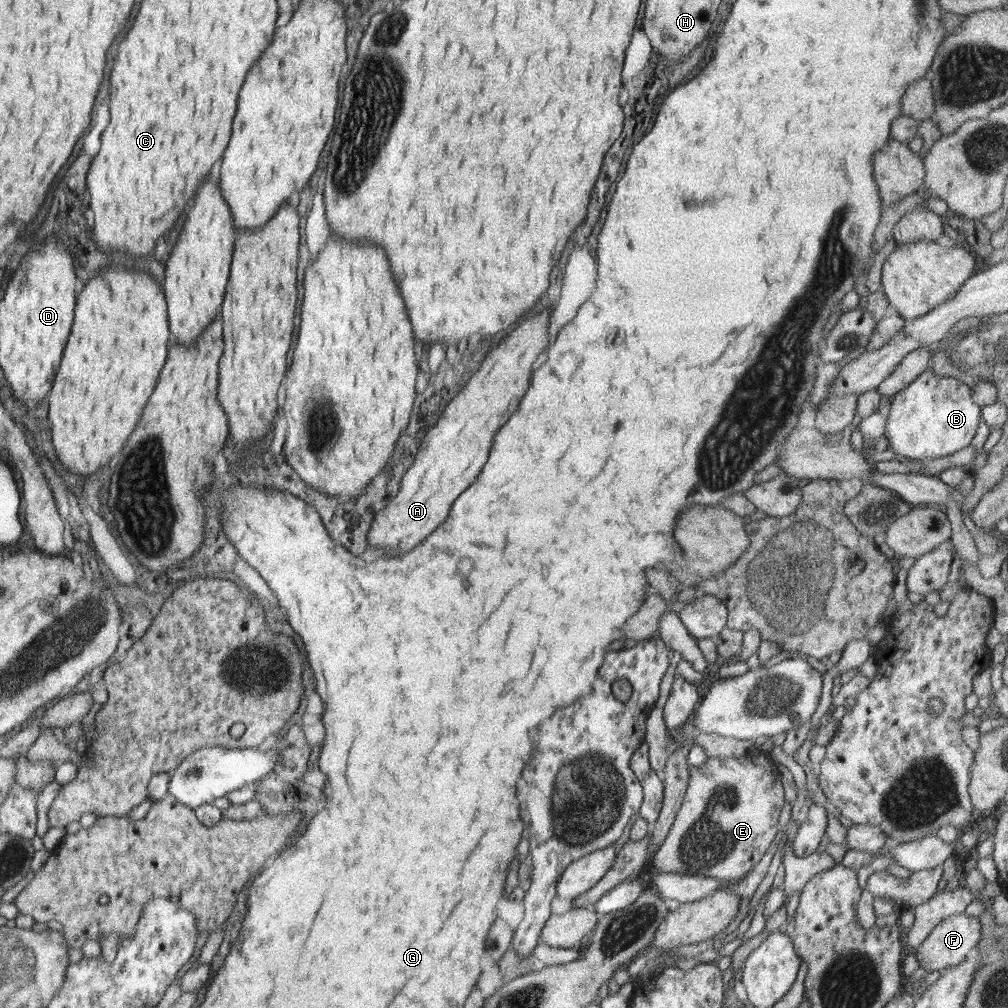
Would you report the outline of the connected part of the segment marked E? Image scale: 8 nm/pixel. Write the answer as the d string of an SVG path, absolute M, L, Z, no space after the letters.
M752 747L746 754L741 757L712 757L708 758L706 763L699 767L689 767L689 785L686 789L683 804L678 809L674 822L666 835L664 844L660 845L660 848L654 854L652 864L659 872L679 872L680 874L696 874L704 876L706 878L714 877L718 880L728 881L733 884L744 878L753 866L756 866L762 857L766 854L768 847L779 838L779 825L778 817L780 811L784 806L786 799L784 799L784 787L782 787L782 781L780 780L780 774L778 774L778 766L776 766L769 756L768 752L764 752L759 748Z

